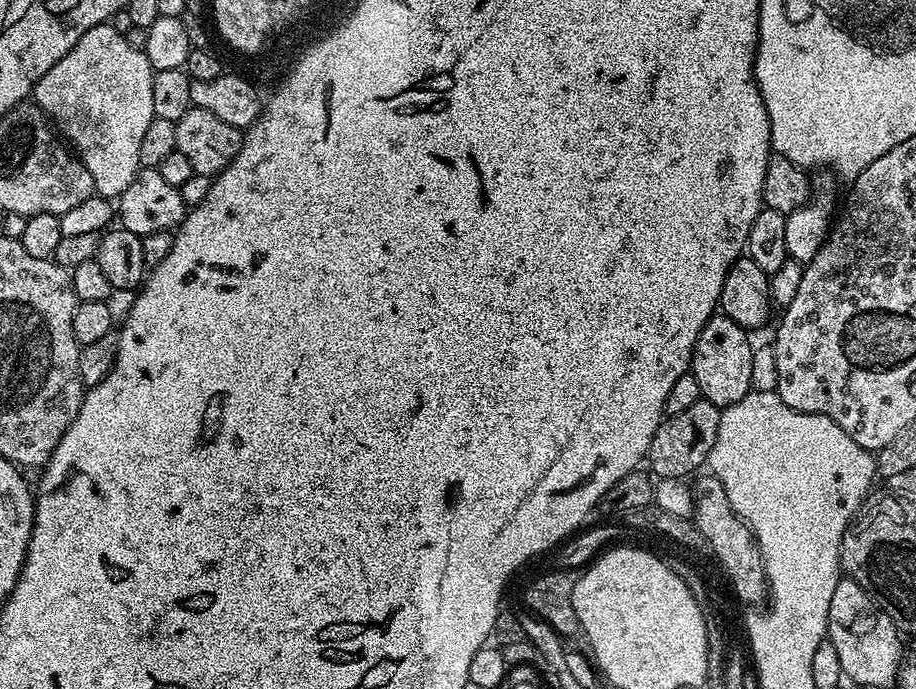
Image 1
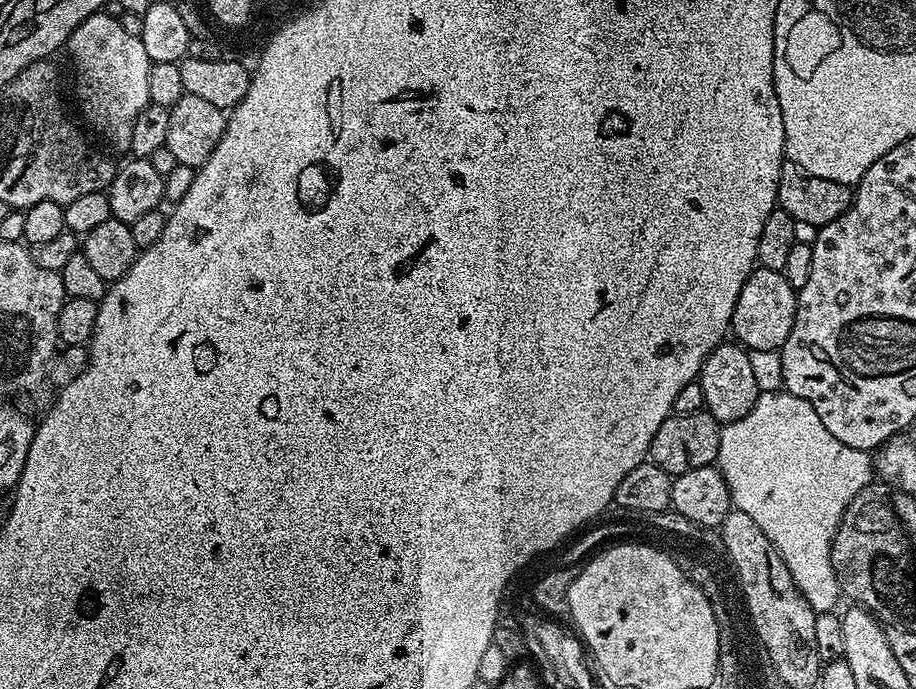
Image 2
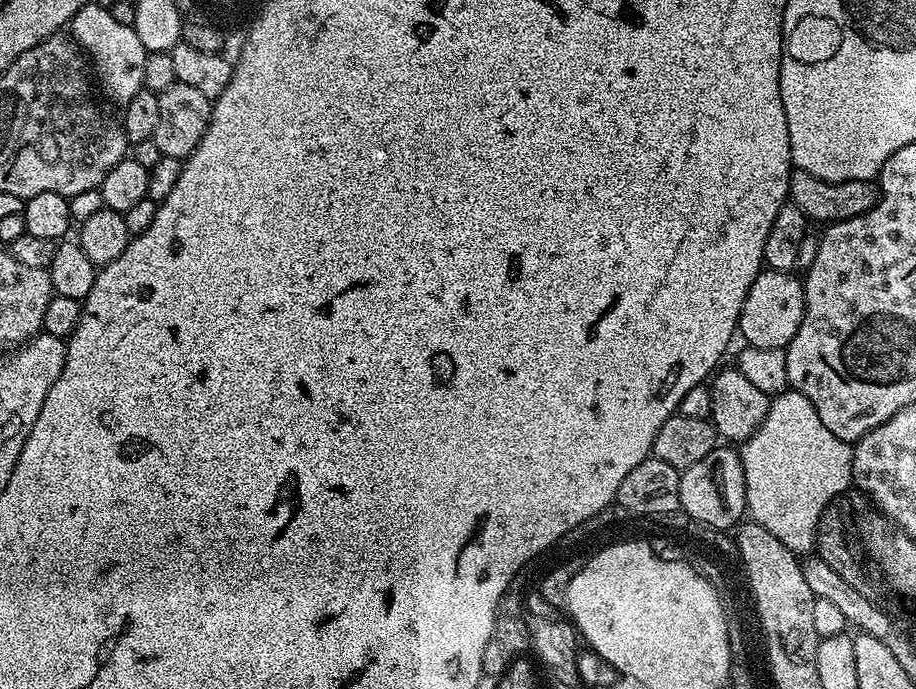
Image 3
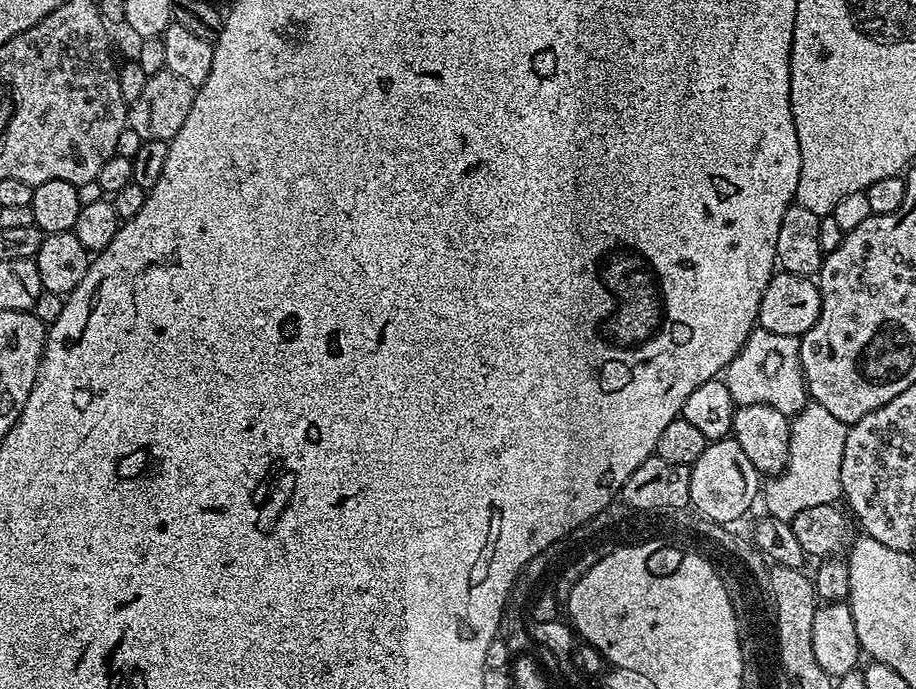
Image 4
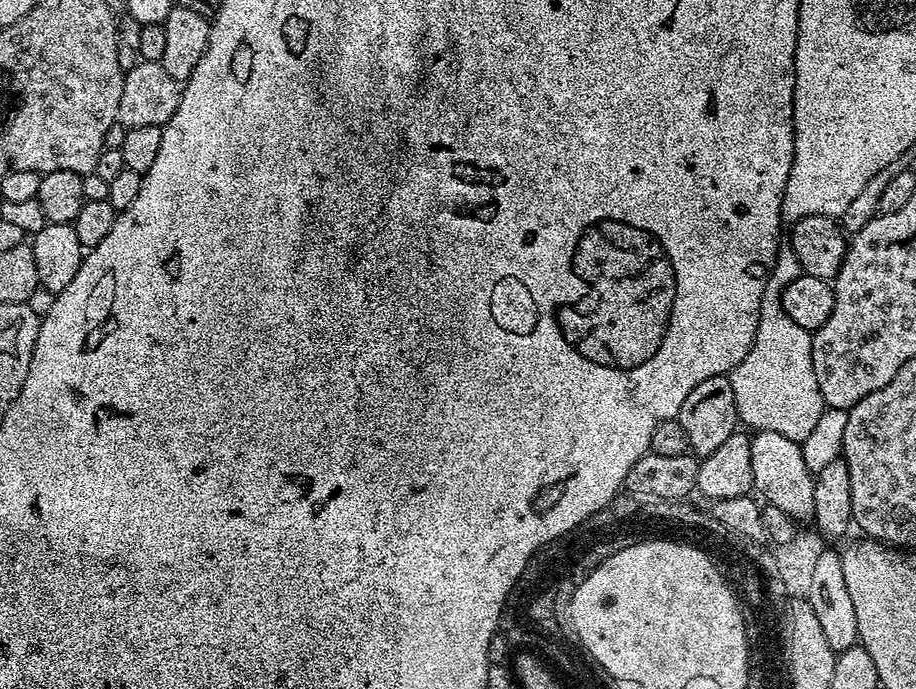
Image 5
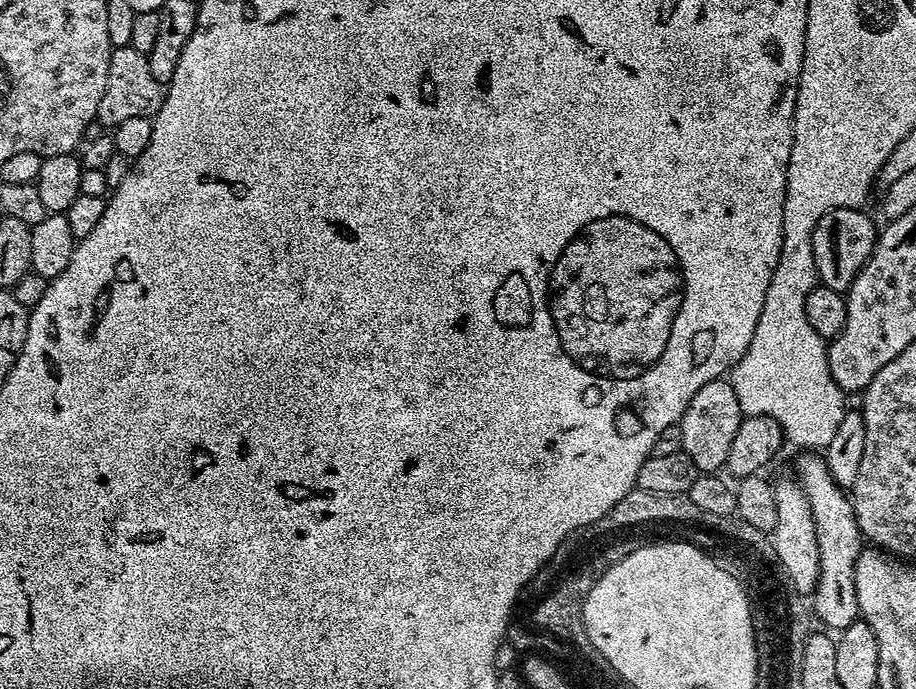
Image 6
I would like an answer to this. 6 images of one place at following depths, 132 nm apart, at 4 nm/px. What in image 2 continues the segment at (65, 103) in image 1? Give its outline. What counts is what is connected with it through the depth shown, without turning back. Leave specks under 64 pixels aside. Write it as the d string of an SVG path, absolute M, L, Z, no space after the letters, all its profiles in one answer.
M103 10L95 12L86 22L79 24L70 34L66 52L72 55L72 68L76 71L76 80L80 89L76 92L76 100L80 103L80 112L88 119L88 124L96 132L101 132L106 139L118 147L127 149L132 142L134 118L142 114L142 110L150 103L150 70L152 59L146 54L146 46L142 46L139 36L128 33L119 19L107 16Z

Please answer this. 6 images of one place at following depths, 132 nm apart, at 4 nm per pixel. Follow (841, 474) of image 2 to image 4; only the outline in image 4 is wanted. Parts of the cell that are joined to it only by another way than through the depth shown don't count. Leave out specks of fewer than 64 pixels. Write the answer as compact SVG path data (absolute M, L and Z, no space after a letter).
M809 402L805 404L804 409L791 421L790 427L792 433L790 434L790 446L788 447L788 465L784 471L779 473L775 478L769 479L762 488L762 504L766 507L767 515L776 516L779 520L791 522L791 520L798 515L802 510L806 510L810 506L818 506L819 504L836 504L841 499L842 493L840 490L840 475L842 474L842 450L846 450L846 434L849 430L849 425L843 424L838 418L834 418L834 414L830 414L830 410L826 410L826 406Z

